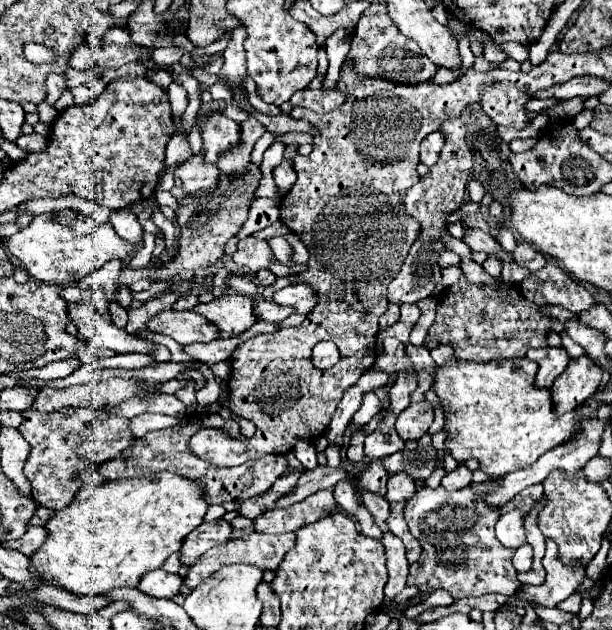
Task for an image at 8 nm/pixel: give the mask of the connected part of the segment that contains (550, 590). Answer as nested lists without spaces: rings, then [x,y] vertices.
[[[546,538],[546,556],[542,564],[546,568],[546,582],[540,586],[522,584],[514,596],[528,602],[532,608],[534,606],[556,608],[582,584],[586,574],[584,568],[576,568],[576,566],[570,568],[566,564],[560,564],[556,544],[550,538]]]

